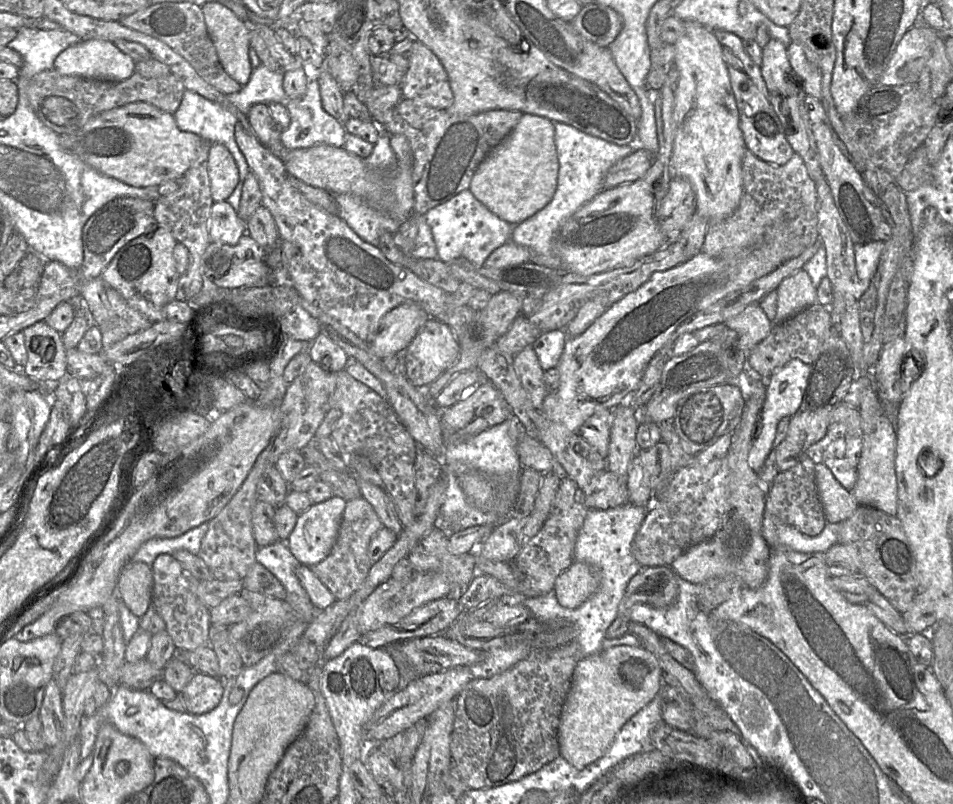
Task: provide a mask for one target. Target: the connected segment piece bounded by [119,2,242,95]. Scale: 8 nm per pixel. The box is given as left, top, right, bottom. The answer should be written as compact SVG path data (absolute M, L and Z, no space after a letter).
M160 2L149 4L144 9L123 17L119 21L123 26L157 38L182 56L209 85L224 95L241 90L236 80L223 69L215 45L207 32L204 15L200 6L190 2Z

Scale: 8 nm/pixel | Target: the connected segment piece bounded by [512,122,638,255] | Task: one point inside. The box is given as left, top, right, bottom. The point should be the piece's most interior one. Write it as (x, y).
(583, 160)

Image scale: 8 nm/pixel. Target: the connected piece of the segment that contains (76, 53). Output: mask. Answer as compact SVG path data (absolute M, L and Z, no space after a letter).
M100 39L80 40L63 50L53 69L61 75L122 81L134 73L135 62L113 43Z

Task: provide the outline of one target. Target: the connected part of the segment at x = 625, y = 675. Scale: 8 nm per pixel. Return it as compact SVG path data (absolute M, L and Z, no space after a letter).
M616 646L581 658L574 669L560 716L560 755L578 769L602 757L625 723L645 707L662 686L660 662L643 646Z

